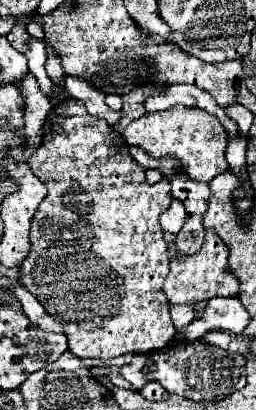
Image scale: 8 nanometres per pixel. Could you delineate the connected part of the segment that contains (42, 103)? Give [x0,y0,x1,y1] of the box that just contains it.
[19,74,51,150]

